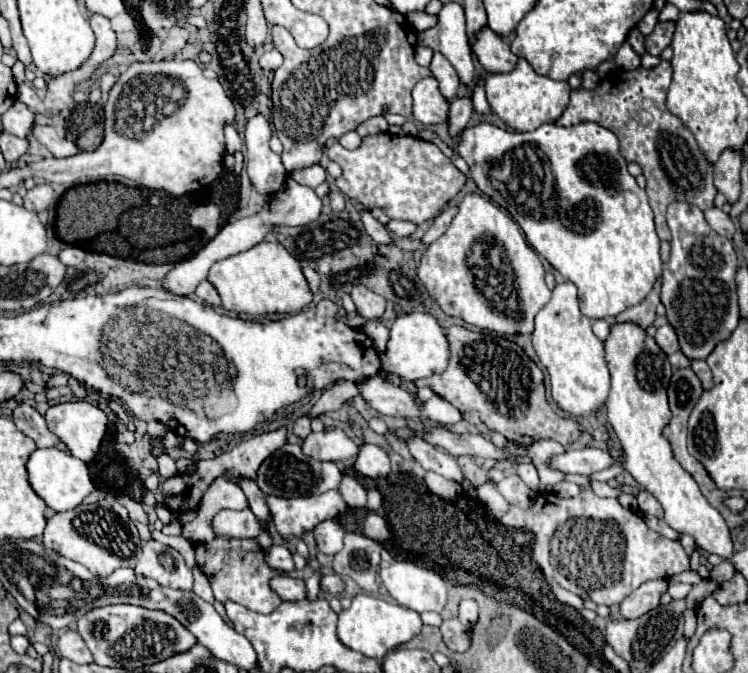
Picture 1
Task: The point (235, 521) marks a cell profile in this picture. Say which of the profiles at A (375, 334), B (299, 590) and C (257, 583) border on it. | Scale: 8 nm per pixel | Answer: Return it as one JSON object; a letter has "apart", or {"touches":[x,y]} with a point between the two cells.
{"A":"apart","B":"apart","C":{"touches":[236,537]}}

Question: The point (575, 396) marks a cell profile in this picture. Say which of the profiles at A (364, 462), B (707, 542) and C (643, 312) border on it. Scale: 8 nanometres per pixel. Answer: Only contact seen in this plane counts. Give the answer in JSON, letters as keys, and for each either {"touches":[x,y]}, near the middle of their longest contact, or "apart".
{"A":"apart","B":{"touches":[609,372]},"C":"apart"}

